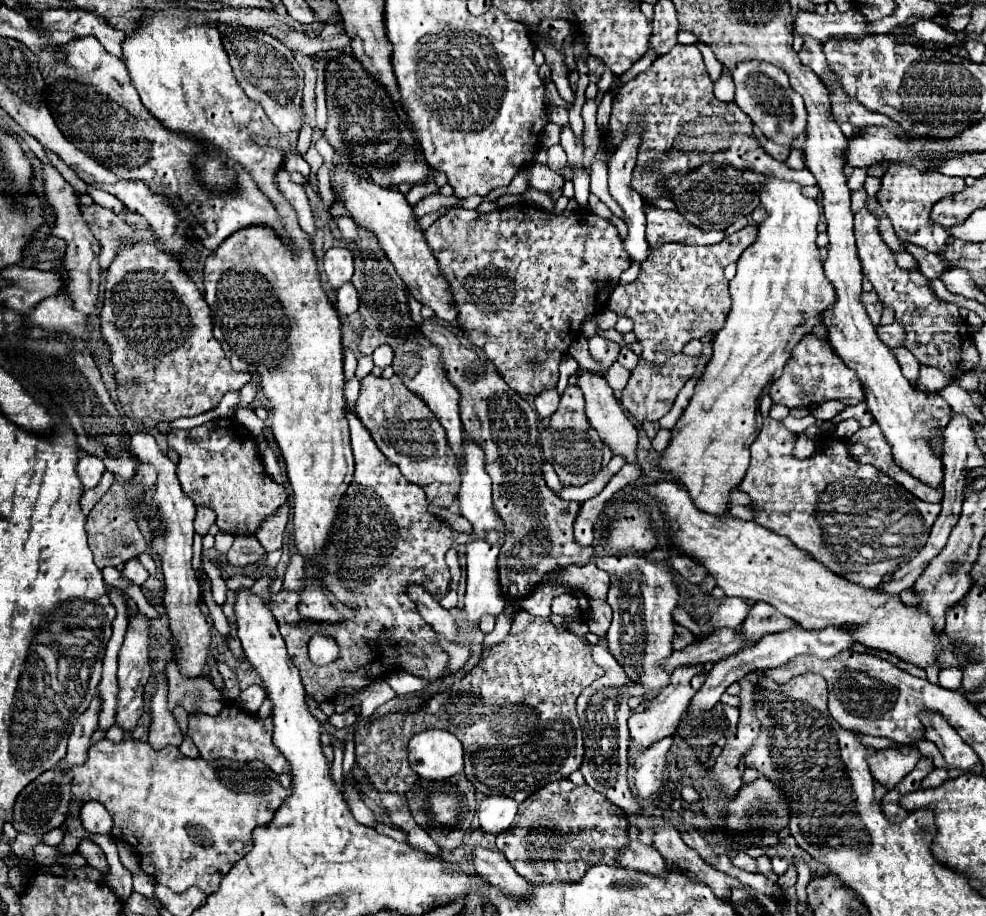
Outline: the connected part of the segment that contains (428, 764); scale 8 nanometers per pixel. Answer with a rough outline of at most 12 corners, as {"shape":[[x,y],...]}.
{"shape":[[420,731],[408,761],[422,779],[464,769],[462,743],[450,731]]}

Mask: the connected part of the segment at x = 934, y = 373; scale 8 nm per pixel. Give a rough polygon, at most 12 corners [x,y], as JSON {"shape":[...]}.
{"shape":[[920,365],[914,389],[940,391],[950,381],[936,367]]}

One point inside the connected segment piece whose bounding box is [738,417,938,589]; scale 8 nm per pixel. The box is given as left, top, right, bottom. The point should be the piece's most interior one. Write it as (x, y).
(860, 526)

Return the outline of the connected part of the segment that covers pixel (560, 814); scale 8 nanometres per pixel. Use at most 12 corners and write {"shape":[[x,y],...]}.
{"shape":[[544,785],[496,847],[528,883],[620,867],[626,813],[588,785]]}

